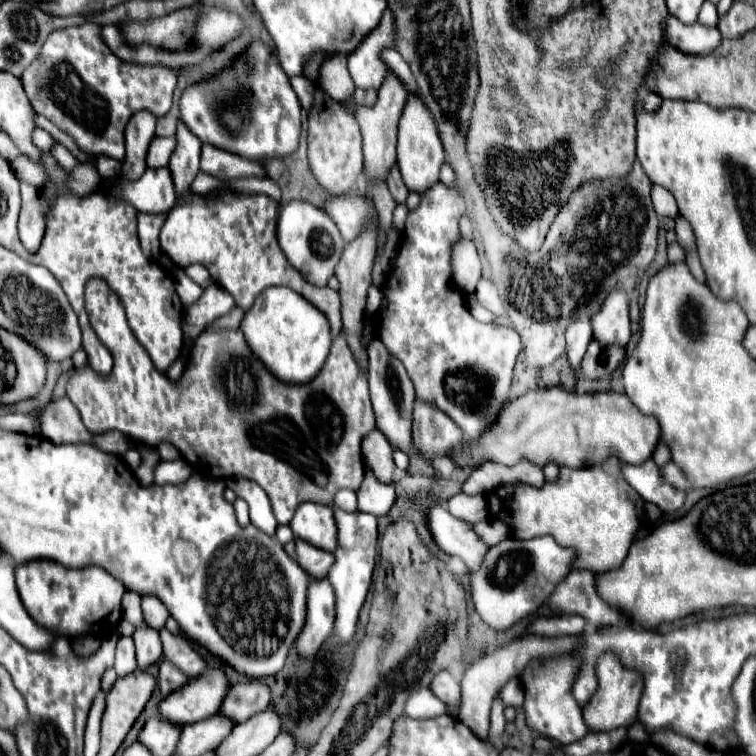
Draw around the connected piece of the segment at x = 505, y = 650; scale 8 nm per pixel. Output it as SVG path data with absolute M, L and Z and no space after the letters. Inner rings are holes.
M522 636L512 640L508 646L490 650L484 658L480 658L478 662L474 662L462 678L462 710L460 710L460 722L466 724L472 734L480 740L488 738L488 716L490 716L490 704L494 700L494 694L498 692L498 688L502 688L510 678L520 676L522 668L536 658L546 658L546 656L558 656L558 654L572 654L574 650L578 650L578 636L570 638L542 638L542 636Z

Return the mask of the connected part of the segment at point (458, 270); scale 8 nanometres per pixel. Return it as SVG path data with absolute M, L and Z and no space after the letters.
M460 238L452 248L452 278L464 292L472 292L480 280L480 260L474 244L466 238Z

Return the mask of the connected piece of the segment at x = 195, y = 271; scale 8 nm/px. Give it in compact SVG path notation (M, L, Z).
M194 264L194 266L188 266L186 268L186 274L200 286L200 288L208 288L214 280L210 278L210 274L208 274L208 270L204 268L204 266L198 266L198 264Z

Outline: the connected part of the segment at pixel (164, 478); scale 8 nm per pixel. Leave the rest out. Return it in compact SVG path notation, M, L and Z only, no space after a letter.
M182 458L174 461L161 461L155 469L154 483L158 485L180 484L188 480L190 474L192 474L192 468Z

